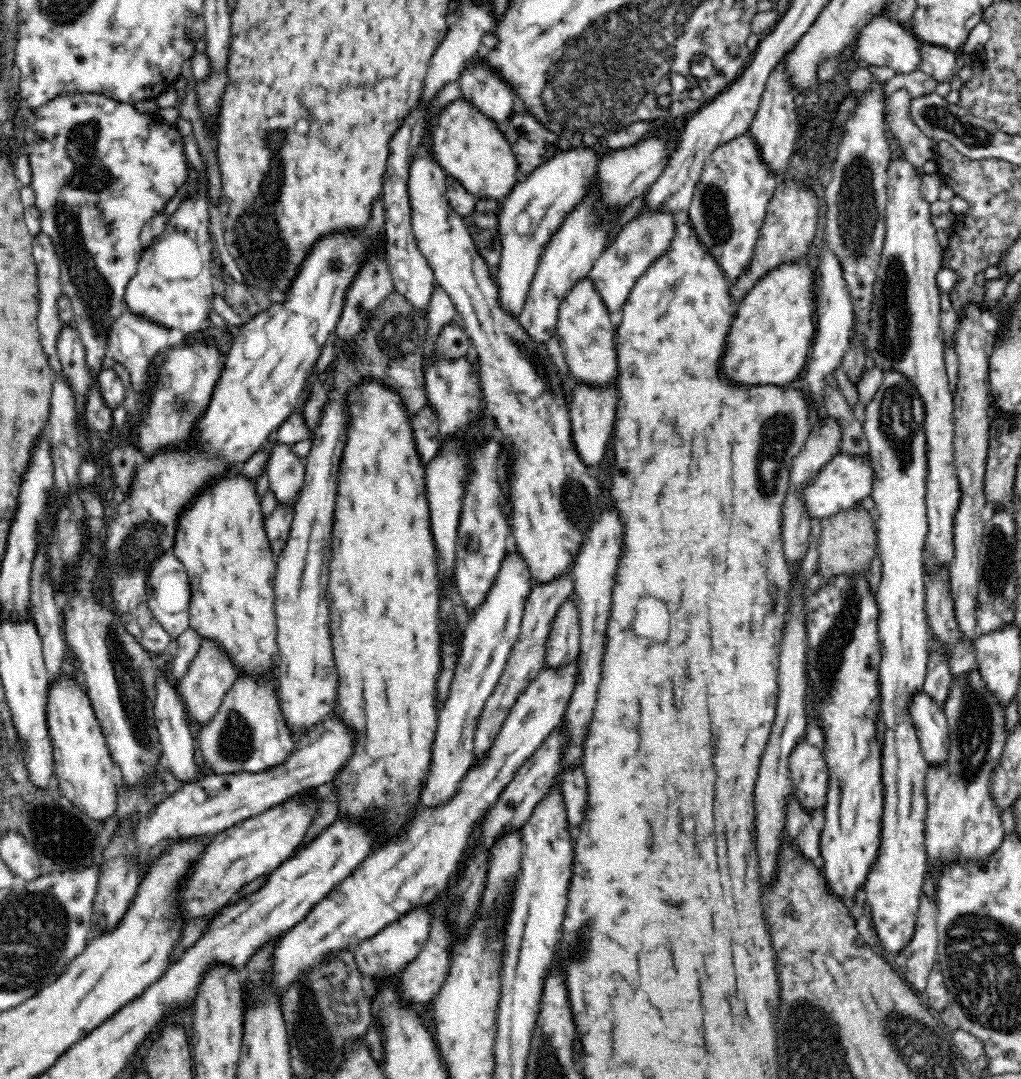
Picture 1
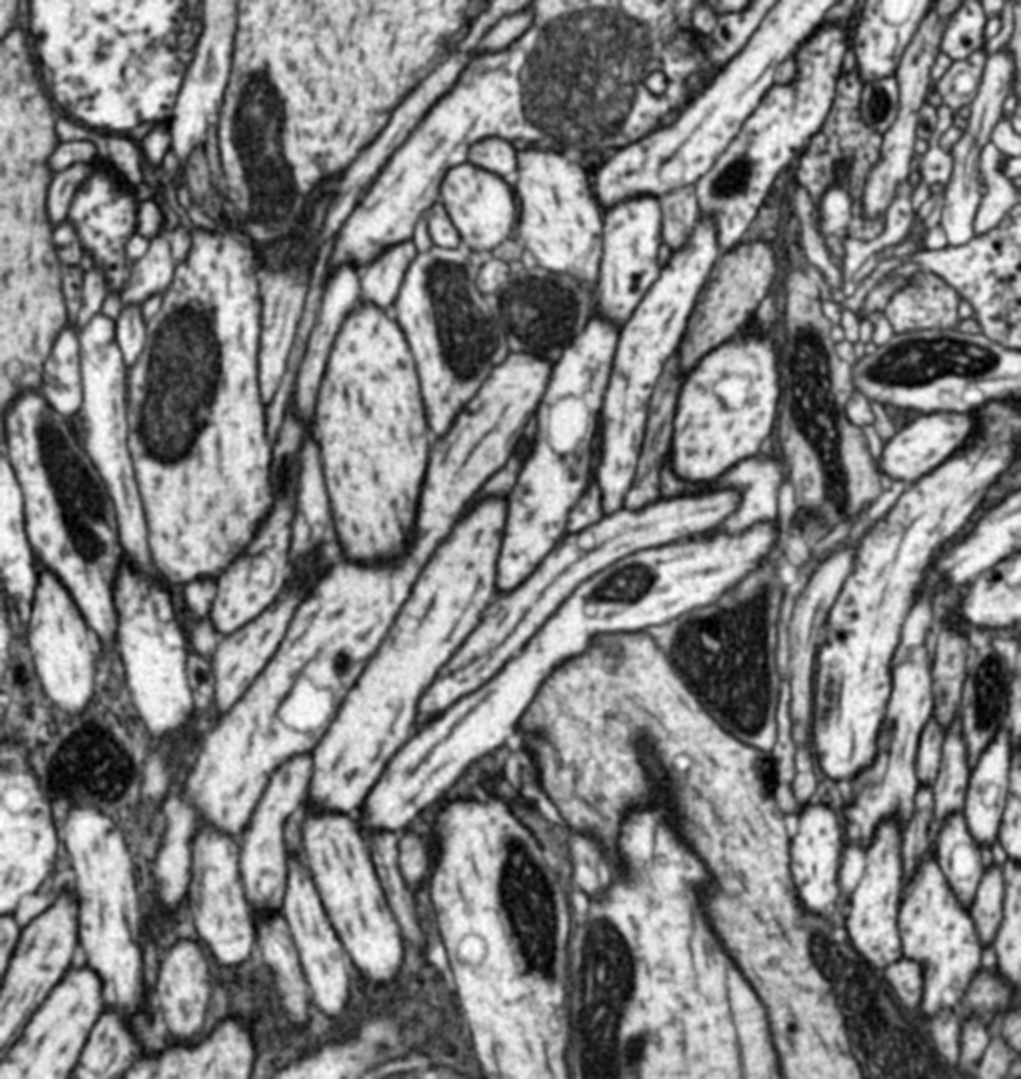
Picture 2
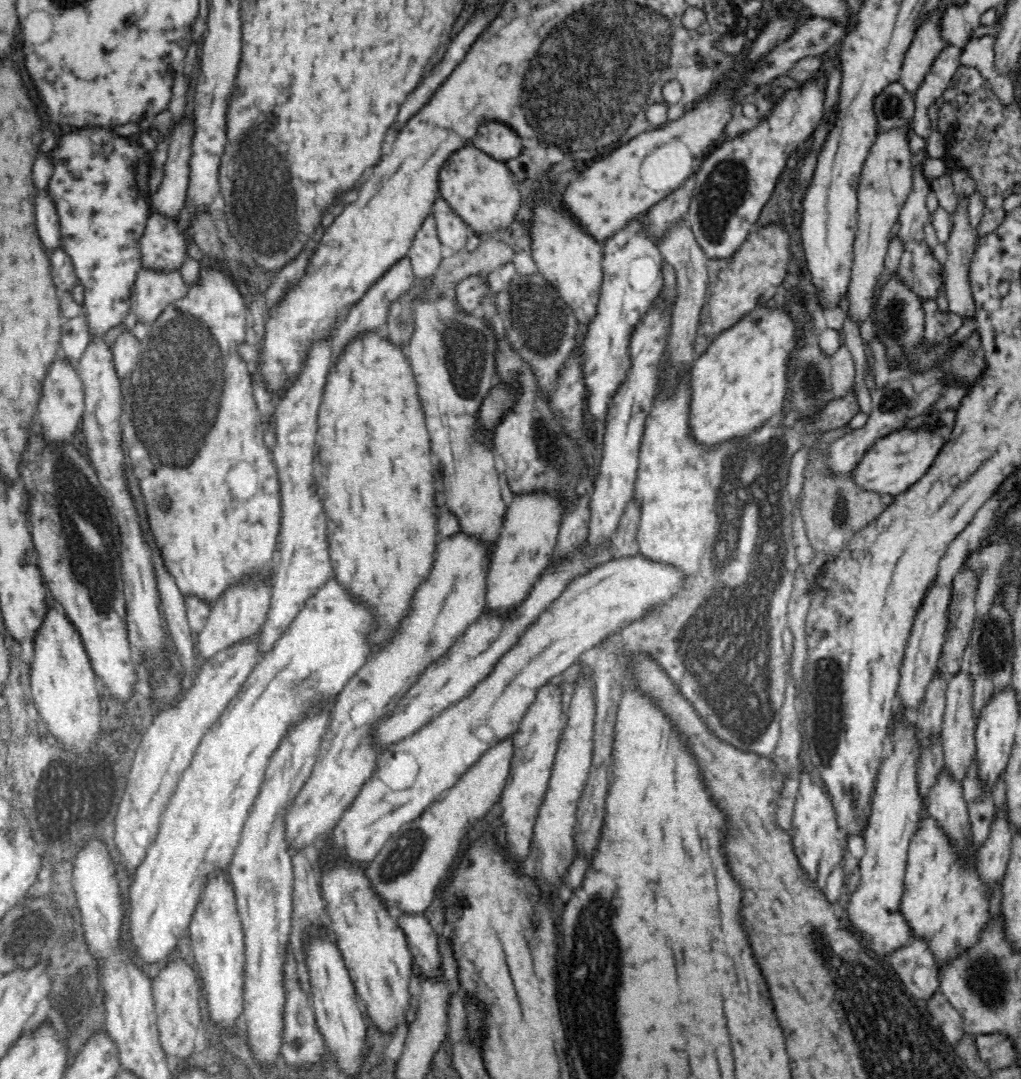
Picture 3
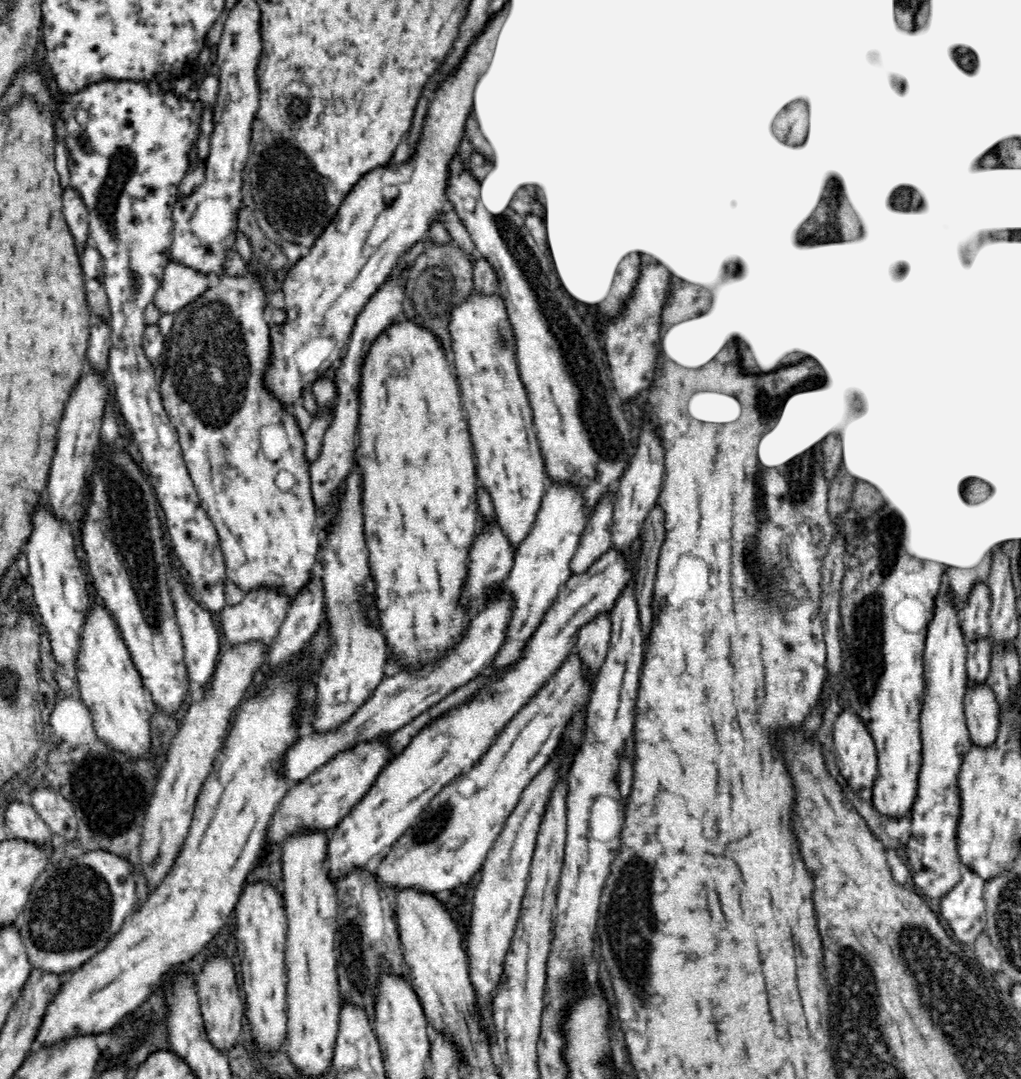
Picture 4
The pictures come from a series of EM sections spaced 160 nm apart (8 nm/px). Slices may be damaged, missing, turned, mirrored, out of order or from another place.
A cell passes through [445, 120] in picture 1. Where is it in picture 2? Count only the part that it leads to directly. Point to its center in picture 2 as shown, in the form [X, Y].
[482, 207]

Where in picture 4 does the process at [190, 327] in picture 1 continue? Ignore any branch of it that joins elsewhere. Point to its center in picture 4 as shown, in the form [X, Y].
[205, 223]

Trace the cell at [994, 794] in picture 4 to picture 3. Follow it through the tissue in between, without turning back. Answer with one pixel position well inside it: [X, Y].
[943, 902]

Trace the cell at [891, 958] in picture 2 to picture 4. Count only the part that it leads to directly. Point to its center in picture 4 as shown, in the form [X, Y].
[932, 851]

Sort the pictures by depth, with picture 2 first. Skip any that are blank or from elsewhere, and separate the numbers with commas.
2, 3, 4, 1

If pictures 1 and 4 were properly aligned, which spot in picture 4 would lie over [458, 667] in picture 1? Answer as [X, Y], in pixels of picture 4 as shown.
[497, 629]

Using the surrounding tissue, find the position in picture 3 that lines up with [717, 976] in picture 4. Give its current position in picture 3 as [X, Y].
[670, 1019]

